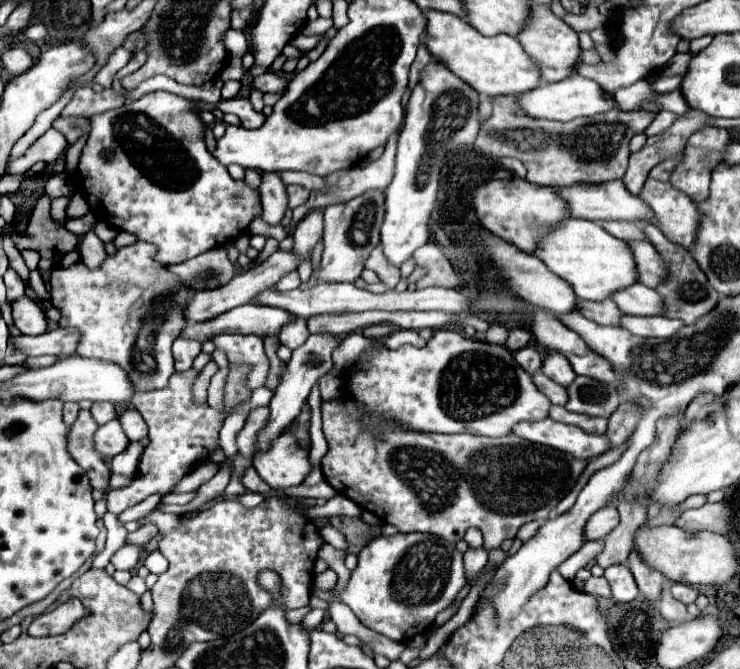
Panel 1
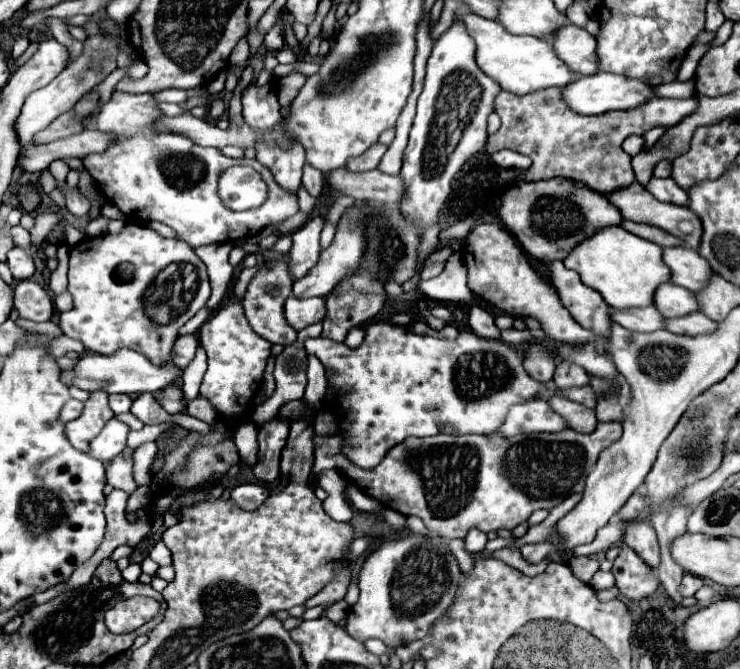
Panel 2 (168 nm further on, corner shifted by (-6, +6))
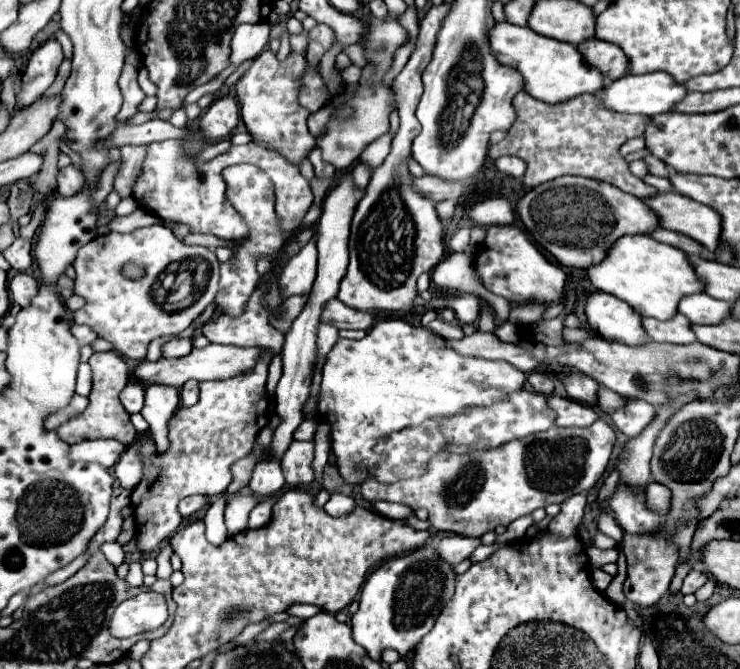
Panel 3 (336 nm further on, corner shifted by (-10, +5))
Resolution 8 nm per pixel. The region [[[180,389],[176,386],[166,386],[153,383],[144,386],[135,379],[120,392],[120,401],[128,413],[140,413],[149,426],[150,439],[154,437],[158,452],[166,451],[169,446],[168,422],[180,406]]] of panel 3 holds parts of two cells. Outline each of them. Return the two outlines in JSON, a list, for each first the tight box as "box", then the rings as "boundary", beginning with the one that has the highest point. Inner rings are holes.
[{"box":[119,379,145,413],"boundary":[[[132,379],[120,392],[119,397],[122,406],[128,413],[140,413],[145,401],[145,386],[143,383]]]},{"box":[140,383,180,452],"boundary":[[[160,383],[145,386],[145,401],[140,414],[150,425],[150,439],[152,441],[154,437],[158,452],[166,451],[169,446],[168,422],[180,406],[179,392],[176,386]]]}]

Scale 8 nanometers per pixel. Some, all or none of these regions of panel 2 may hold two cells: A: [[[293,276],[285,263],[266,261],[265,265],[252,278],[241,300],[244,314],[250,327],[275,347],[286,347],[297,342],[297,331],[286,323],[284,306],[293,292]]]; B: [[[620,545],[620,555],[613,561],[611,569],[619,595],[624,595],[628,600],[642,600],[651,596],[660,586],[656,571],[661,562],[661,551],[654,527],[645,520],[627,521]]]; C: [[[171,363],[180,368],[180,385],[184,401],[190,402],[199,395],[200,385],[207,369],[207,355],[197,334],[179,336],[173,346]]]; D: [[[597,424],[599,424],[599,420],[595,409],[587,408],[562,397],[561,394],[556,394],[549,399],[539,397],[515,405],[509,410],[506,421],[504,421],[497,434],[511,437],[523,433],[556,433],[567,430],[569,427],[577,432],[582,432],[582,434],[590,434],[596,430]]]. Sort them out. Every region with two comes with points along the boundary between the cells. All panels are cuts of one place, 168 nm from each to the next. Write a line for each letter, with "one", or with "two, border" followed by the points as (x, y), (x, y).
A: one
B: two, border (623, 543), (625, 542), (655, 572)
C: two, border (199, 344), (194, 356), (182, 372)
D: two, border (547, 399), (548, 404), (569, 426)

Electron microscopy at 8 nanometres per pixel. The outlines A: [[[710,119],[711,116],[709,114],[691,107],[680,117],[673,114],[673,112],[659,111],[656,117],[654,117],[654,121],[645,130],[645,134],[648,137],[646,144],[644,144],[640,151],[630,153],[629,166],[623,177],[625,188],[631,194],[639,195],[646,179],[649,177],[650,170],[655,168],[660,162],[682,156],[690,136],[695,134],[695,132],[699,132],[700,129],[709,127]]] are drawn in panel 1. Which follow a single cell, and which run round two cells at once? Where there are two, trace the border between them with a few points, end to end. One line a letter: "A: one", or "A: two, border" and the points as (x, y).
A: two, border (678, 117), (664, 131), (648, 137)

